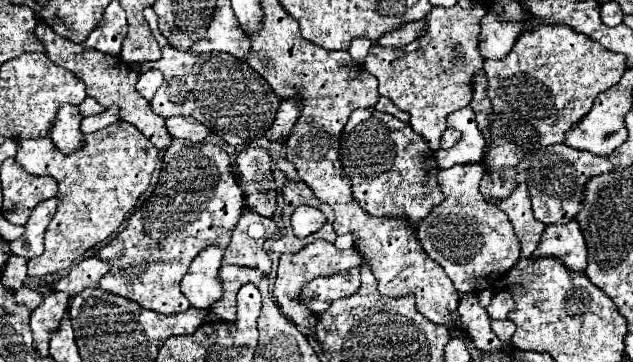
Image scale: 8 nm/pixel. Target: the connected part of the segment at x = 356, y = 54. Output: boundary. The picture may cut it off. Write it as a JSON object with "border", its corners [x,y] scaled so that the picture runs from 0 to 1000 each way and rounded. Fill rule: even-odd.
{"border":[[[559,105],[559,116],[556,116],[553,133],[550,133],[556,166],[572,177],[572,171],[575,171],[575,155],[581,149],[581,127],[585,127],[585,116],[578,116],[575,105]]]}

